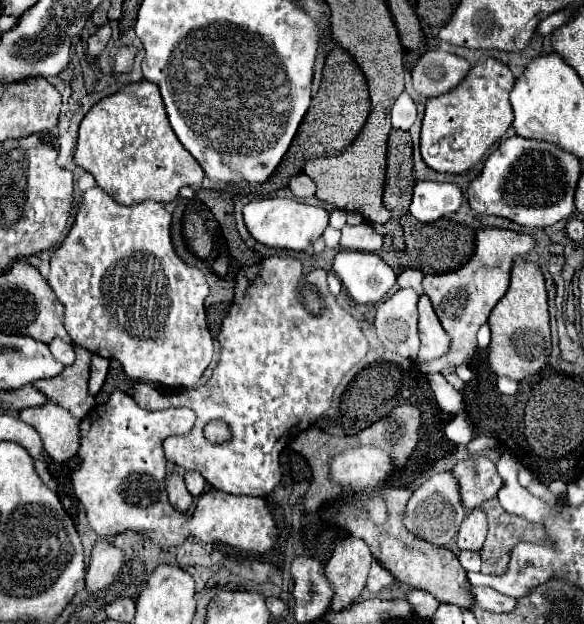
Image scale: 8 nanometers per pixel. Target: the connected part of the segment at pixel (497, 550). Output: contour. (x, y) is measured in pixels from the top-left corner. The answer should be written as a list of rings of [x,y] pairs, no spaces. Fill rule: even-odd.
[[[497,497],[483,503],[481,509],[487,511],[489,519],[489,533],[481,549],[481,561],[483,561],[481,573],[489,575],[503,573],[507,569],[507,559],[515,543],[519,541],[543,543],[547,539],[547,533],[541,525],[503,511]]]

